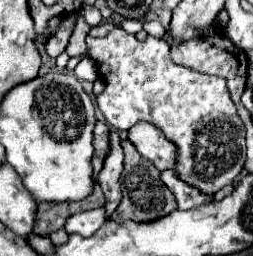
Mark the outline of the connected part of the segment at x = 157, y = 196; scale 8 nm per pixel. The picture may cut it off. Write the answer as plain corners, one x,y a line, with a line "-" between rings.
124,139
122,141
122,147
124,147
124,171
122,171
122,177
120,177
120,187
122,187
122,201
118,205
118,209
112,213
110,219
114,221
152,221
152,219
158,219
158,217
164,217
168,215
172,209
176,209
176,201
174,201
174,195
170,193
170,189
160,181
160,171
144,161
136,147

